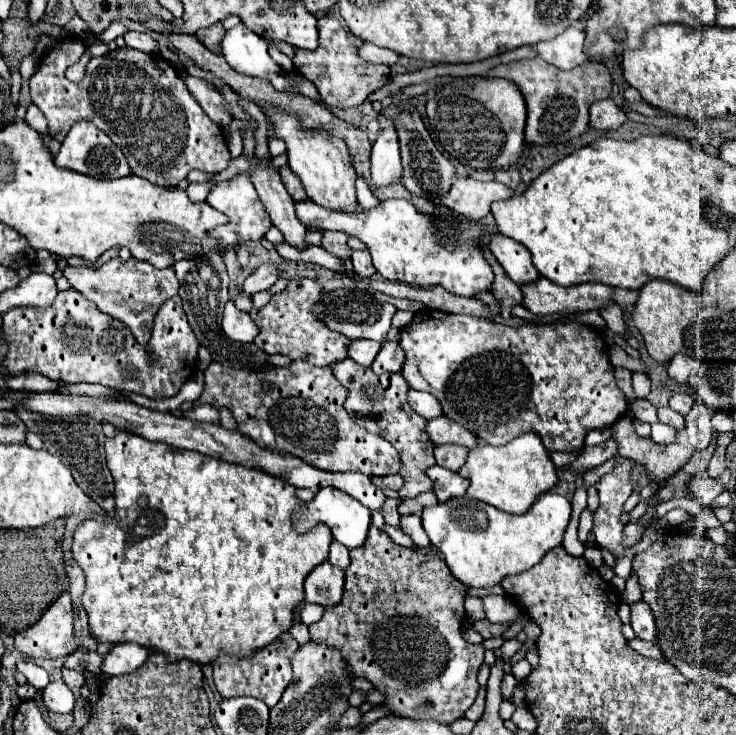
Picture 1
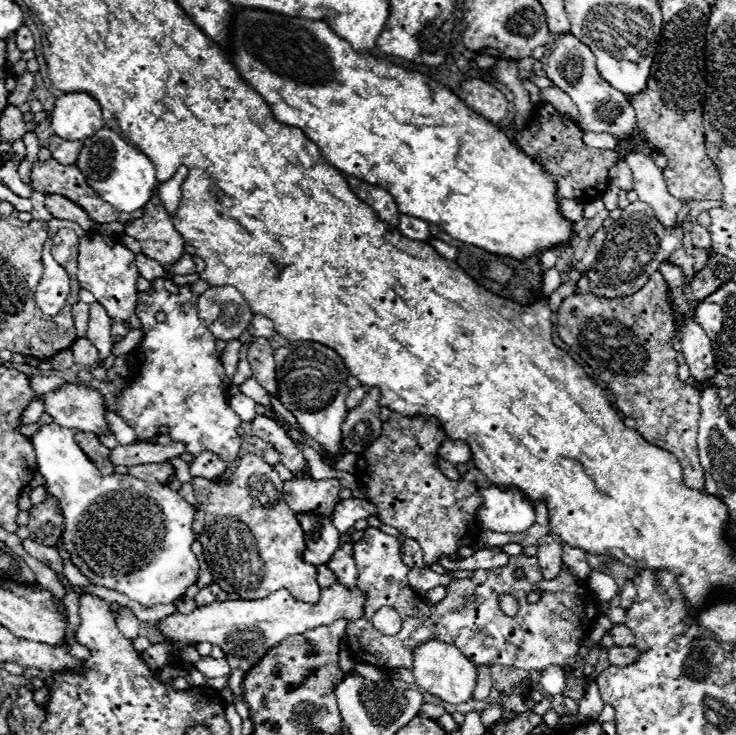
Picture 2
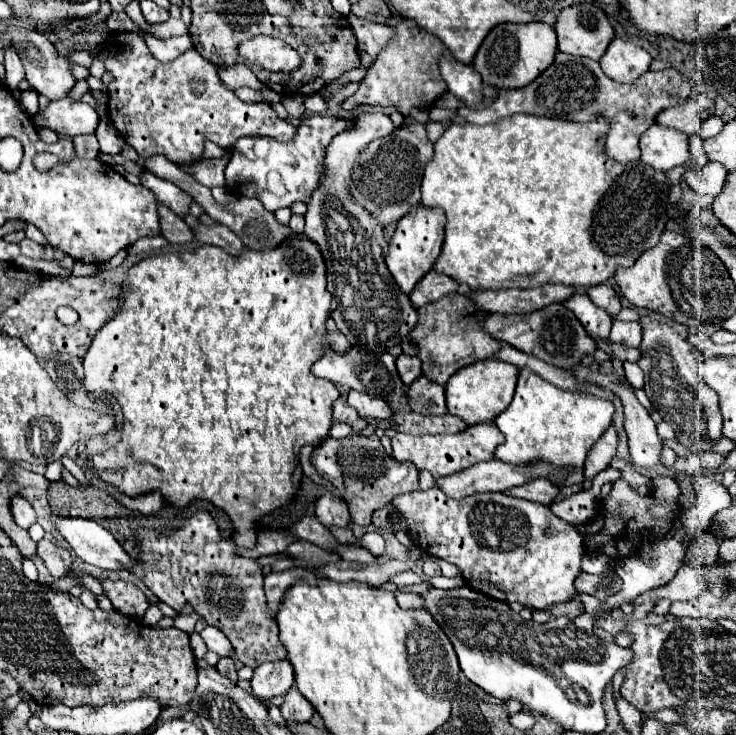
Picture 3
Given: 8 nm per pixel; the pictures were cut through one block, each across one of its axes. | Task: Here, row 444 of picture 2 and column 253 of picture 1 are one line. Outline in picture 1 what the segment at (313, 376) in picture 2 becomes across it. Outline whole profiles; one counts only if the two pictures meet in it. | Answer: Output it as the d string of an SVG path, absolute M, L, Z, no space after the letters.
M232 302L226 304L224 308L224 318L222 318L222 330L224 334L234 340L234 342L252 342L254 336L258 334L258 328L254 324L254 320L250 318L250 314L240 312Z

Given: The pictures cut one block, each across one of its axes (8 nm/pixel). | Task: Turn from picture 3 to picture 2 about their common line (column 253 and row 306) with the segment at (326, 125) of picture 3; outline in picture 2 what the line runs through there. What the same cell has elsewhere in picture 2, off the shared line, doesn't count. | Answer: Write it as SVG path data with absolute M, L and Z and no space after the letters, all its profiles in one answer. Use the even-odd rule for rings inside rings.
M164 278L152 280L150 292L138 292L136 314L142 322L144 340L134 350L134 358L140 376L118 394L116 412L144 440L156 436L158 428L166 424L170 438L188 446L186 454L214 452L230 464L238 460L242 438L236 428L242 420L226 402L228 376L218 360L214 336L198 318L196 300L198 296L190 292L190 286L176 286ZM158 312L166 314L164 322L156 320L154 314Z

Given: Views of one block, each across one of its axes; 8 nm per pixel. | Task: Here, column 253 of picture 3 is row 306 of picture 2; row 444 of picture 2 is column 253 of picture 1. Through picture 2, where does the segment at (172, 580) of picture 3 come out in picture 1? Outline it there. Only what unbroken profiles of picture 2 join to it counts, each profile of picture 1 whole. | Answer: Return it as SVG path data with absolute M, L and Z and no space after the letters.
M284 632L278 640L274 640L268 648L258 650L254 656L250 658L234 658L228 654L220 654L218 660L212 664L214 668L214 684L218 688L218 692L222 694L222 698L234 698L234 696L254 696L262 702L266 702L266 706L276 706L282 692L286 690L286 686L292 682L292 664L290 658L294 656L294 652L298 650L298 642L290 636L290 632Z

